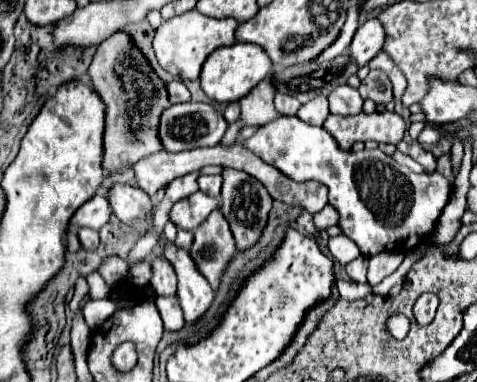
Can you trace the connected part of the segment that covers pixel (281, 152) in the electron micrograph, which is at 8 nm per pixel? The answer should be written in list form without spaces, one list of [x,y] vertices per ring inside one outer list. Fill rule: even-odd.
[[[284,116],[284,118],[278,118],[274,122],[260,126],[260,130],[252,138],[242,140],[242,146],[254,152],[258,158],[262,158],[266,164],[278,168],[284,176],[292,178],[294,182],[316,180],[316,182],[326,184],[330,188],[328,202],[336,208],[340,216],[338,220],[340,230],[348,238],[352,238],[358,244],[362,256],[368,256],[368,258],[380,252],[388,252],[388,250],[410,252],[412,248],[416,248],[416,244],[434,230],[452,192],[452,184],[442,174],[438,172],[414,174],[412,170],[408,170],[406,166],[400,166],[398,162],[394,162],[392,156],[384,154],[378,148],[362,150],[362,152],[352,152],[352,150],[344,152],[338,148],[336,140],[332,140],[332,136],[324,128],[306,124],[298,116]]]

